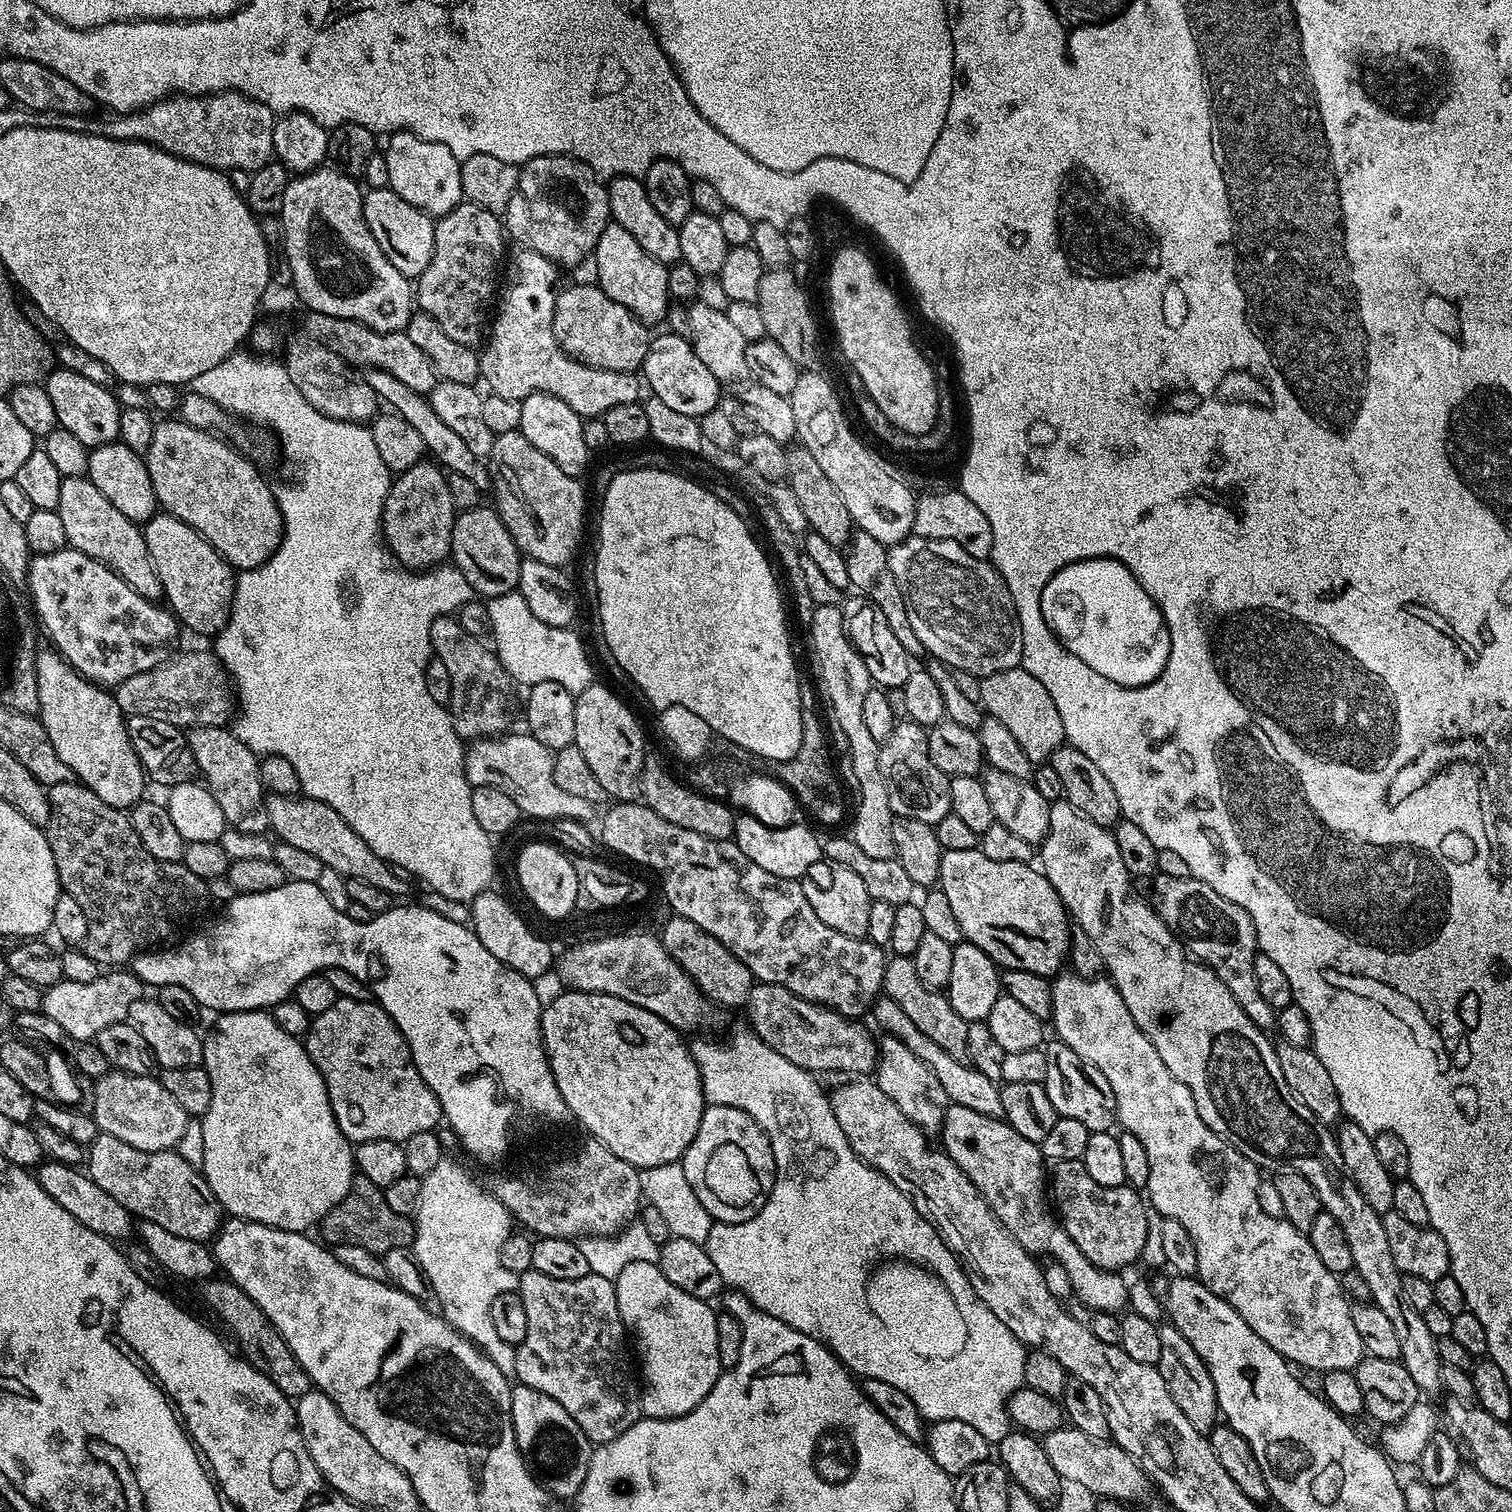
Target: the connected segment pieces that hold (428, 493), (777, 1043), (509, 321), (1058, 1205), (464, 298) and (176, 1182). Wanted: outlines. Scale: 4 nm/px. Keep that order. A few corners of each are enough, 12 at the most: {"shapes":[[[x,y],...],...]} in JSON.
{"shapes":[[[419,460],[380,519],[409,570],[449,559],[457,515],[445,469]],[[753,983],[747,1027],[807,1072],[875,1073],[855,1019]],[[510,260],[479,353],[491,395],[554,394],[581,418],[637,403],[633,373],[562,351],[556,261]],[[1083,1160],[1051,1167],[1057,1217],[1100,1269],[1140,1260],[1148,1210]],[[461,202],[439,217],[419,311],[476,348],[490,324],[501,217]],[[97,1135],[88,1175],[133,1217],[208,1242],[222,1209],[179,1152]]]}

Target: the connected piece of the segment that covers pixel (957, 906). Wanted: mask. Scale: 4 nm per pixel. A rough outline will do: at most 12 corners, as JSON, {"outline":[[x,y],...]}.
{"outline":[[979,847],[941,855],[967,943],[1052,978],[1070,917],[1043,871]]}

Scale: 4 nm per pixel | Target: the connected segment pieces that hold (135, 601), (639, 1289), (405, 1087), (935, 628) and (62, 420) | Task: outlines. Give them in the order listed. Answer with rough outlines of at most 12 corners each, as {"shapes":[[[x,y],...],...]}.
{"shapes":[[[77,548],[33,555],[51,647],[93,684],[177,651],[163,603]],[[659,1263],[614,1283],[641,1413],[690,1414],[722,1371],[717,1313]],[[341,996],[302,1043],[349,1144],[403,1144],[440,1103],[381,1004]],[[910,534],[888,548],[925,653],[975,678],[1021,667],[988,560]],[[59,366],[43,385],[88,449],[119,441],[111,387]]]}

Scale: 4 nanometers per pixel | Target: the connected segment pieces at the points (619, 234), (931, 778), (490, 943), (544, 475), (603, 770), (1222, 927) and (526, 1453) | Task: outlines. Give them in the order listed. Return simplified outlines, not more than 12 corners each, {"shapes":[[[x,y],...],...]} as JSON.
{"shapes":[[[609,222],[598,287],[645,322],[665,319],[668,269]],[[896,723],[880,769],[896,816],[935,825],[952,811],[950,778],[926,728]],[[493,890],[473,895],[470,927],[510,970],[533,982],[552,948]],[[518,430],[491,463],[512,480],[540,536],[521,553],[567,565],[584,532],[584,488]],[[600,682],[576,696],[574,743],[605,797],[640,796],[635,714]],[[1157,875],[1164,925],[1211,968],[1254,1026],[1277,1009],[1254,978],[1258,945],[1242,906],[1191,876]],[[512,1384],[510,1418],[528,1472],[571,1501],[594,1451],[578,1422]]]}

